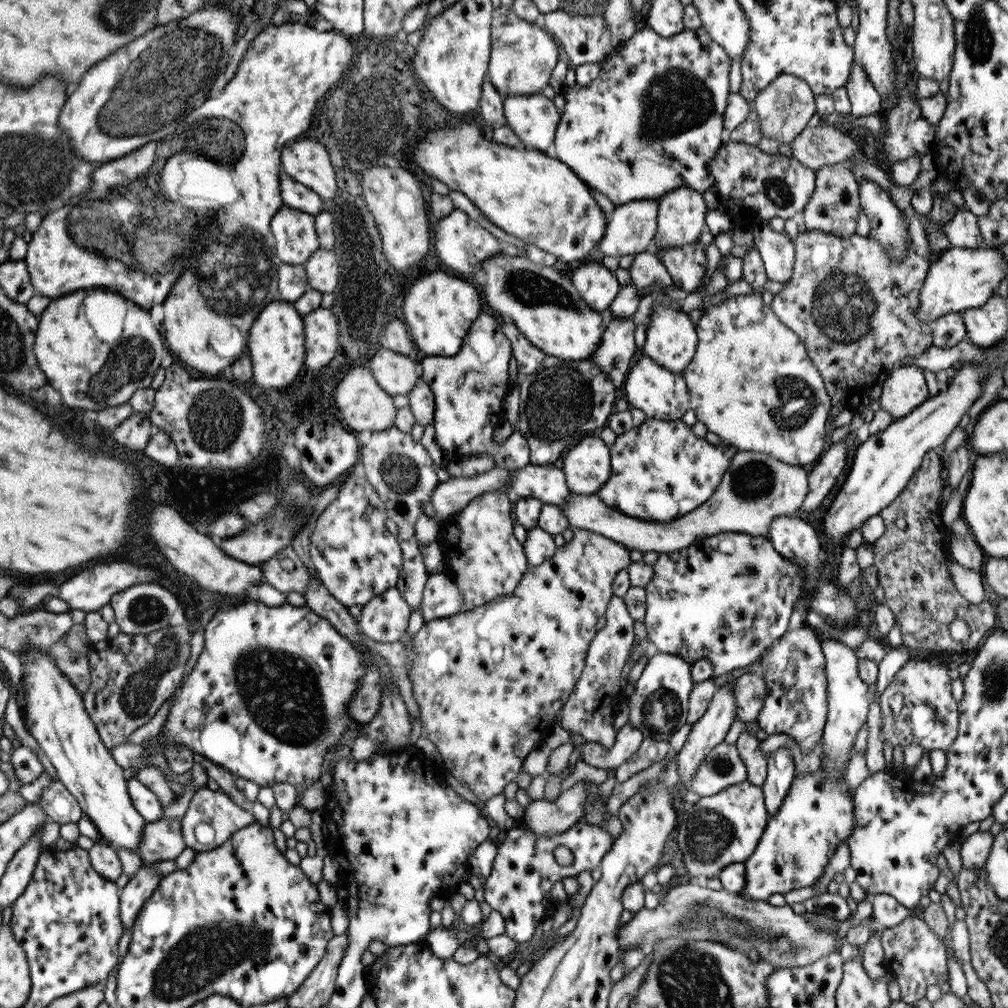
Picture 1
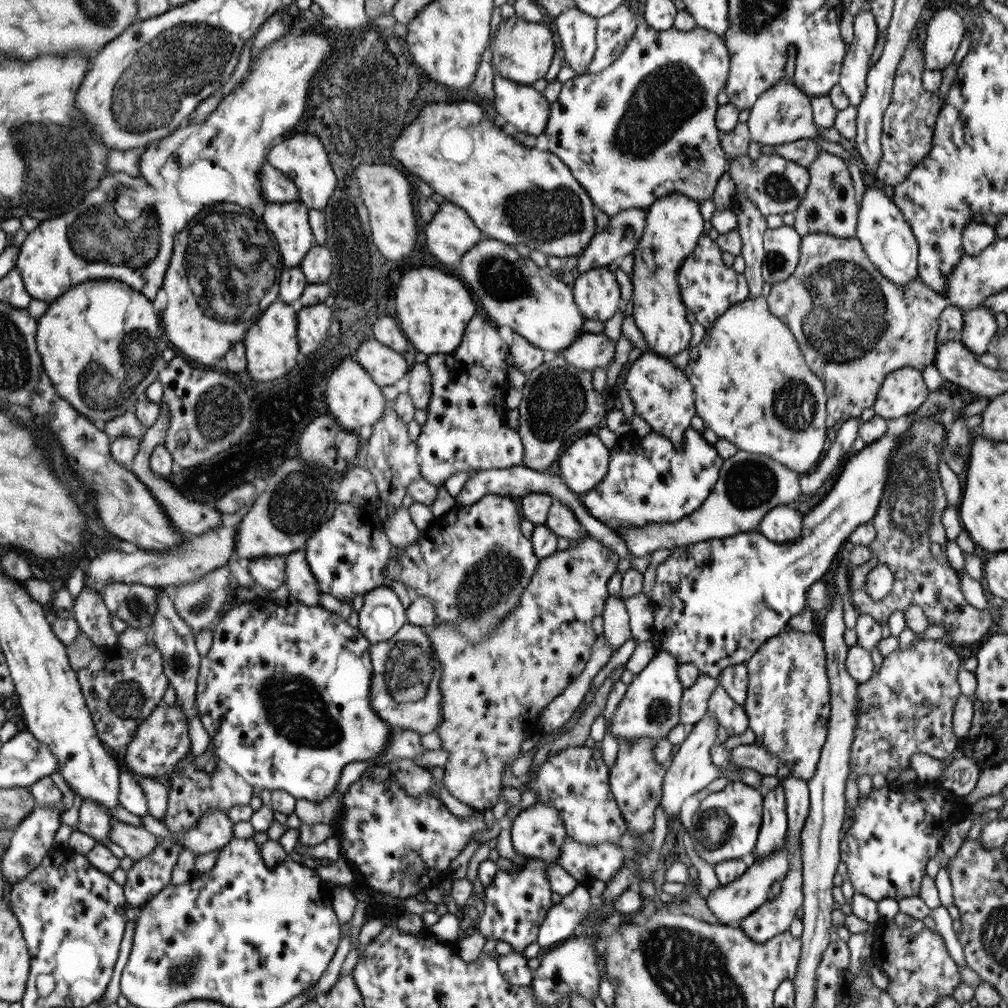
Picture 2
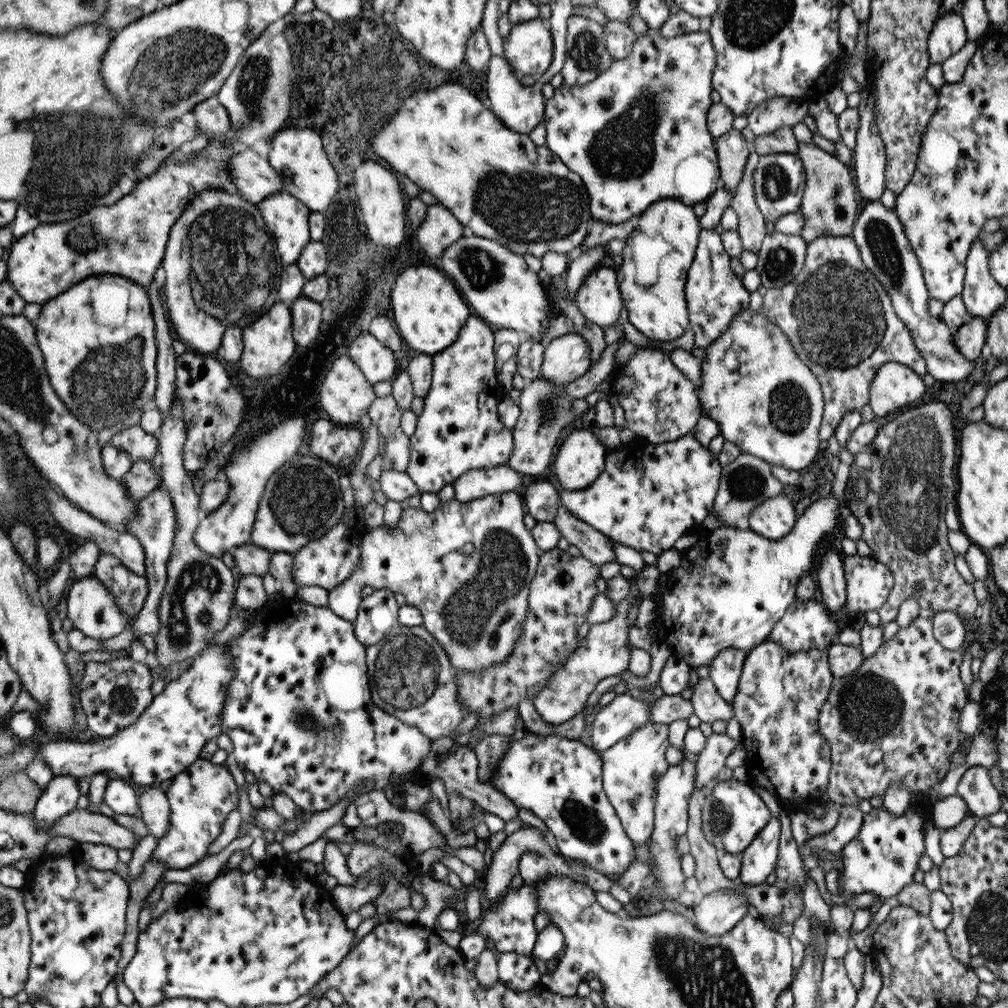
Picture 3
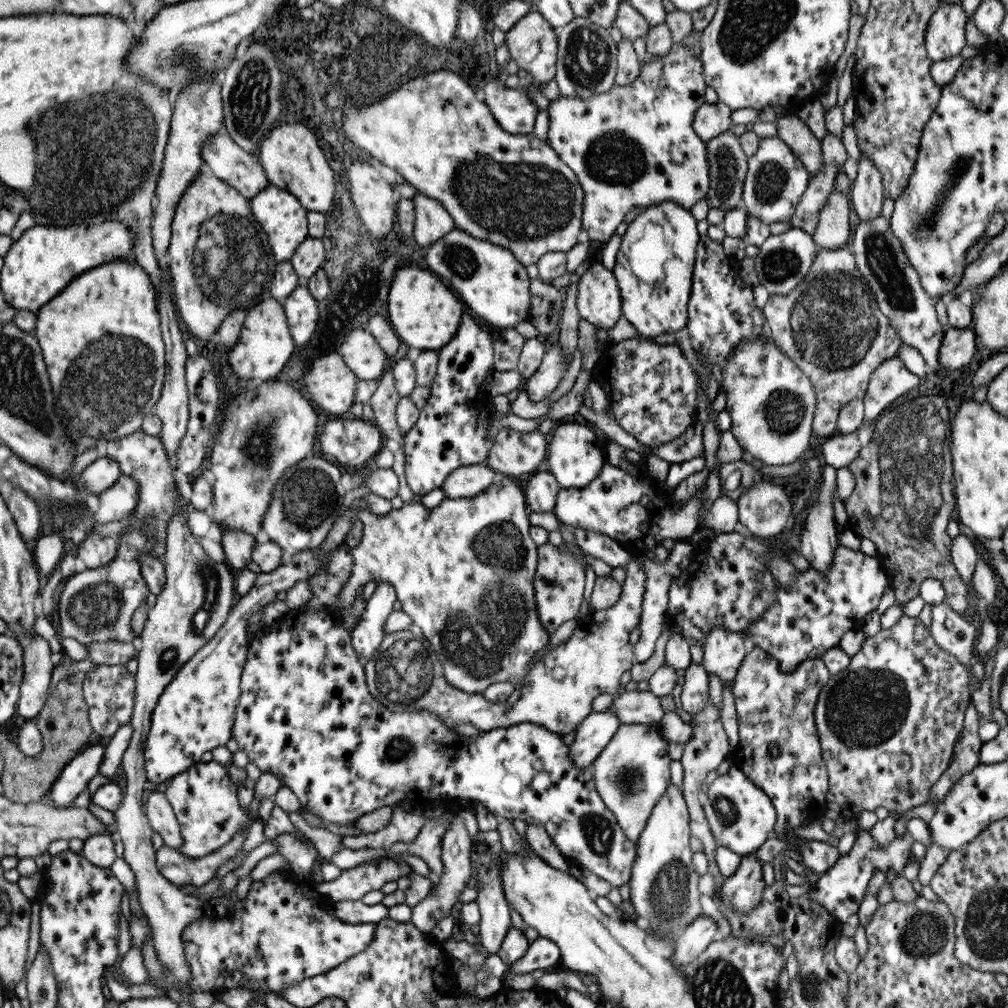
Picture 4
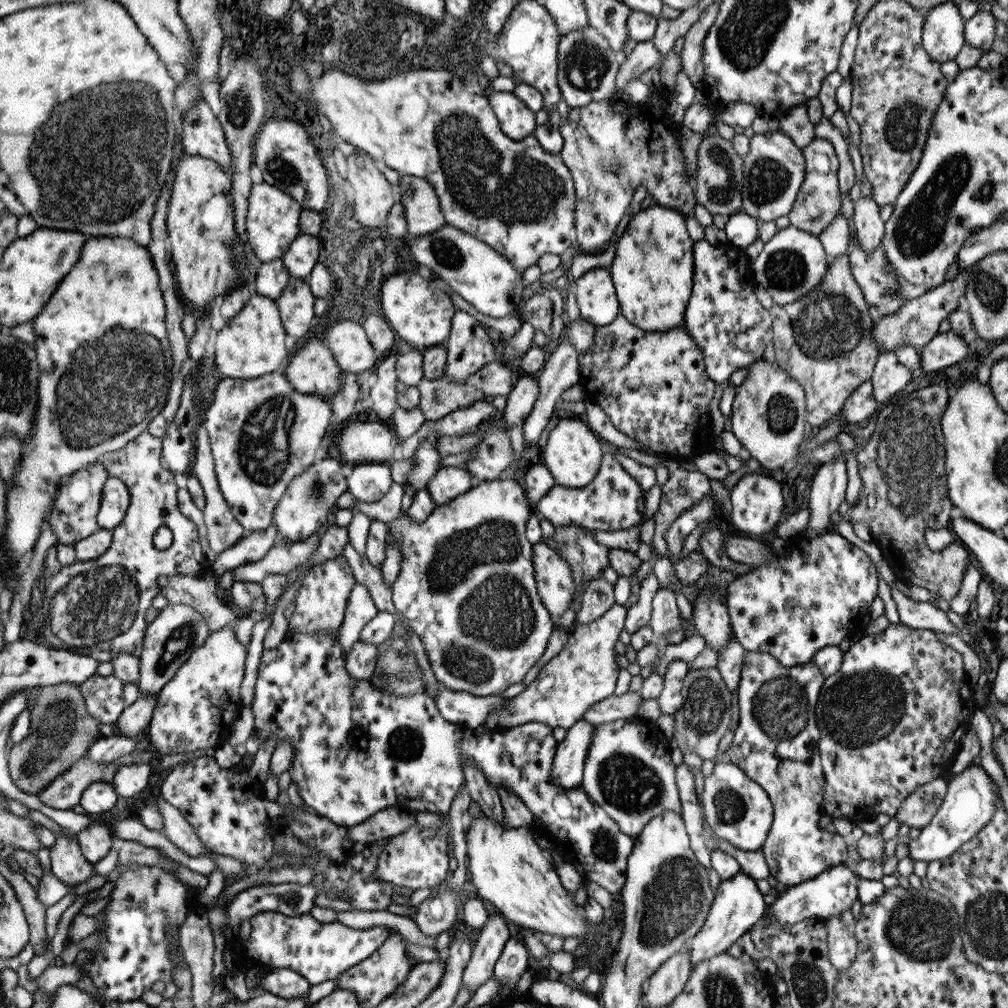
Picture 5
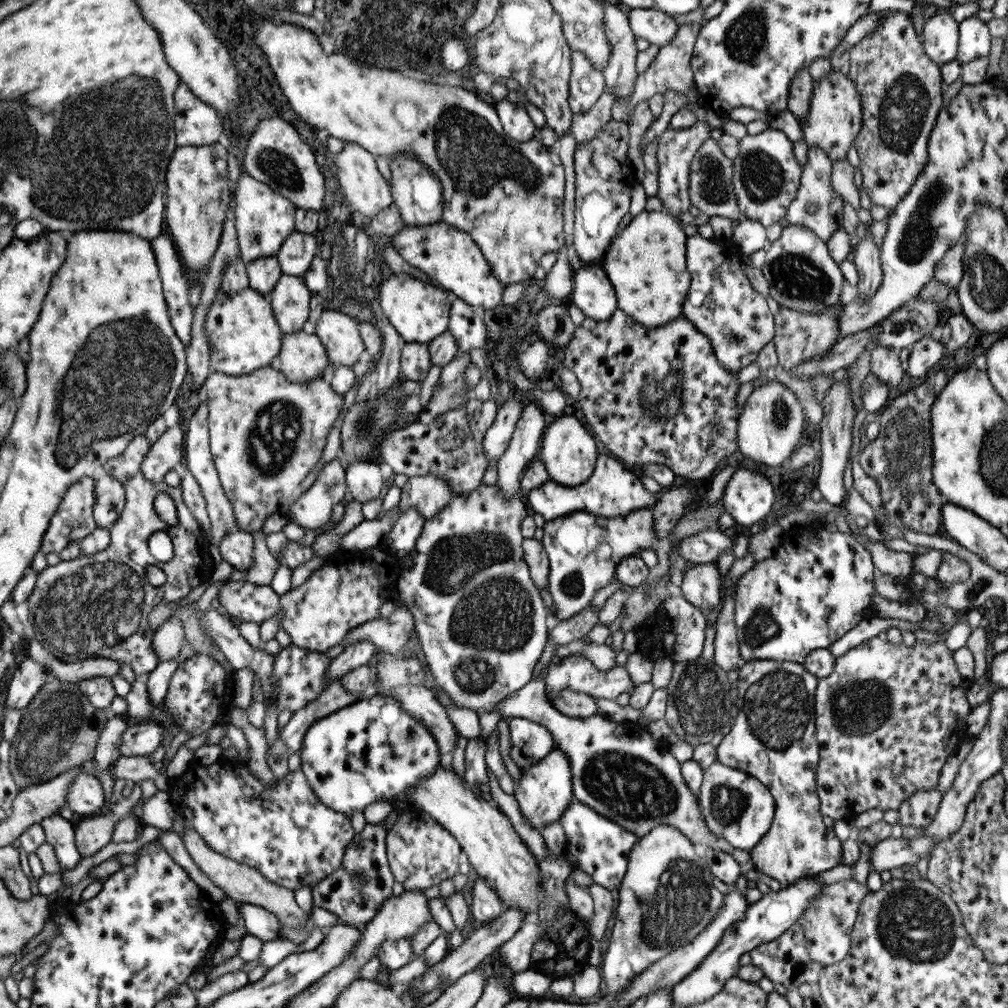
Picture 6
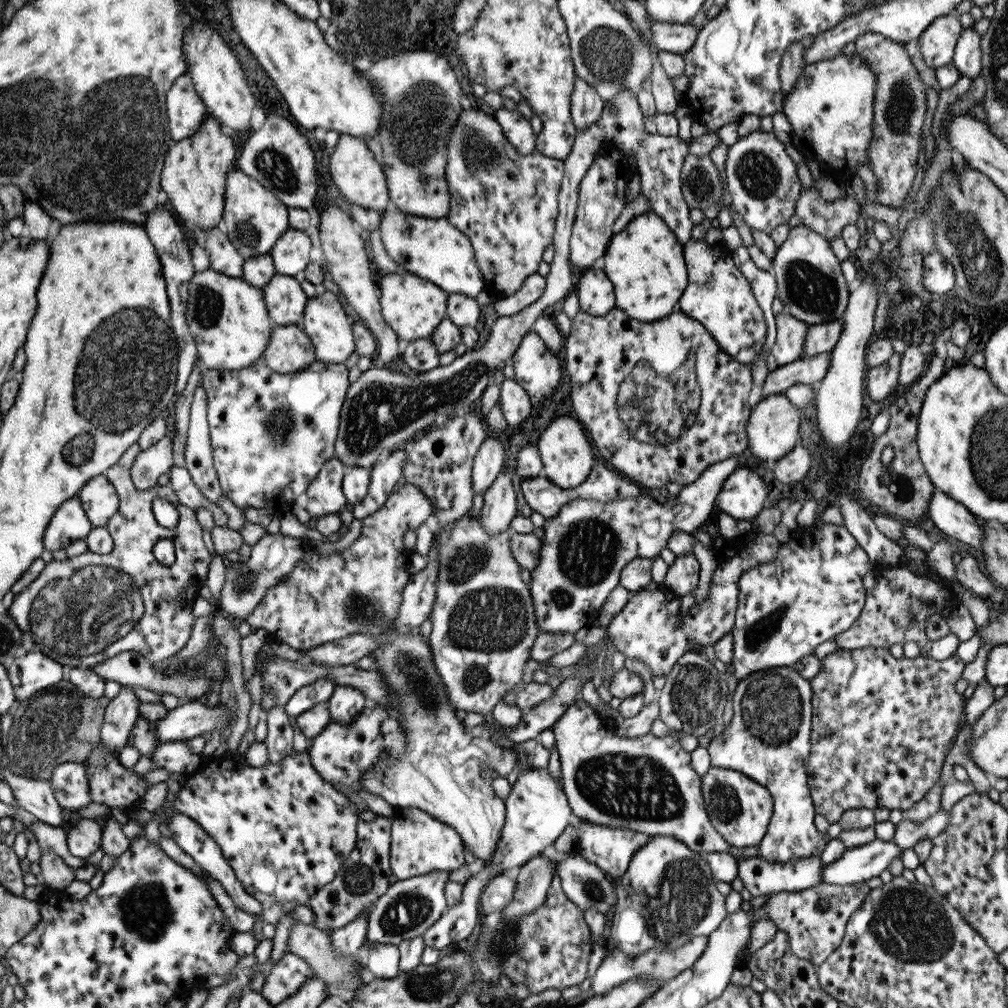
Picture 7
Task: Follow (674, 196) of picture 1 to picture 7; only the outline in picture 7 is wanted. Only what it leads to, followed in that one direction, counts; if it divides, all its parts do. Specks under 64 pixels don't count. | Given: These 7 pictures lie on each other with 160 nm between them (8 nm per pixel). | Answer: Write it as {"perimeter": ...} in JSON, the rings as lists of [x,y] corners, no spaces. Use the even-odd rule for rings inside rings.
{"perimeter":[[[650,211],[636,215],[608,241],[602,271],[611,281],[615,307],[645,322],[679,309],[679,297],[687,286],[682,245],[661,218]]]}

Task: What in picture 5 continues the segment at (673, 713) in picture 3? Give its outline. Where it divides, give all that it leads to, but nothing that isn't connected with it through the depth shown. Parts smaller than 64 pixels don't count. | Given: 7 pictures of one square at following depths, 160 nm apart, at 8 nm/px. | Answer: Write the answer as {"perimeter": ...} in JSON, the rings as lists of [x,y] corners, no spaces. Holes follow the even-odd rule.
{"perimeter":[[[627,691],[620,696],[611,695],[594,705],[581,715],[581,719],[591,723],[591,725],[615,722],[616,720],[634,720],[637,705],[643,701],[638,695],[638,691],[631,693]]]}

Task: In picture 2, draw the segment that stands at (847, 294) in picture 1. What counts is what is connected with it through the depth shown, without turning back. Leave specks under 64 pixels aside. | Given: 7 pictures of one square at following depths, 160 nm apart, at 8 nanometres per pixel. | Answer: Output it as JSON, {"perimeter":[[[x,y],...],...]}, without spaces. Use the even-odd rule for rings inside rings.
{"perimeter":[[[813,233],[801,237],[799,241],[799,259],[793,274],[787,280],[772,284],[769,294],[764,299],[766,300],[768,311],[773,313],[773,316],[776,316],[791,331],[799,350],[802,352],[808,369],[824,384],[827,413],[825,424],[827,427],[833,426],[835,422],[845,422],[848,418],[859,417],[861,410],[869,408],[873,404],[873,401],[875,401],[877,390],[880,388],[883,377],[888,372],[901,367],[909,367],[922,371],[925,366],[932,364],[935,354],[934,345],[938,329],[938,316],[950,304],[945,297],[933,292],[928,286],[925,286],[918,275],[916,275],[906,288],[889,282],[869,263],[867,255],[863,253],[861,243],[859,243],[855,236],[839,238],[825,233]]]}

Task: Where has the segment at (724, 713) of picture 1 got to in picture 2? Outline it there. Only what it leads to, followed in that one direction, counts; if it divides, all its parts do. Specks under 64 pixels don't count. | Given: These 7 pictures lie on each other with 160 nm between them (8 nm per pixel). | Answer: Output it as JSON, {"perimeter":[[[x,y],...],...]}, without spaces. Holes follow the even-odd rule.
{"perimeter":[[[704,716],[695,725],[691,726],[685,740],[681,742],[679,749],[670,759],[671,764],[664,770],[659,803],[667,816],[677,816],[679,808],[681,808],[681,802],[685,798],[689,798],[691,794],[695,795],[714,778],[725,777],[732,781],[739,776],[737,770],[723,770],[723,768],[717,768],[710,761],[710,746],[715,745],[716,729],[719,727],[716,720],[717,718]]]}

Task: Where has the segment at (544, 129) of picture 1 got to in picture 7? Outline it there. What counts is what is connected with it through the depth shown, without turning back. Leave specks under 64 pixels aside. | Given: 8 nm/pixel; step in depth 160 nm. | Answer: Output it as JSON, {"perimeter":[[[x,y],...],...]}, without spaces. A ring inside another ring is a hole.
{"perimeter":[[[498,109],[493,114],[497,125],[501,127],[503,137],[513,146],[519,155],[529,155],[534,152],[536,135],[530,127],[530,122],[516,110]]]}

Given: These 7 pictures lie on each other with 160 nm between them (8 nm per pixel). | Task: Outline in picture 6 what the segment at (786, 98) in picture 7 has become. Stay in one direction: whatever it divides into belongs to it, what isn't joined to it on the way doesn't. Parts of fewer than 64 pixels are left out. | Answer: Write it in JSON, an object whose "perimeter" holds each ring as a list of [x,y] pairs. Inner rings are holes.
{"perimeter":[[[831,68],[823,78],[812,81],[809,112],[800,122],[802,140],[807,147],[815,147],[825,152],[831,161],[845,159],[851,143],[861,129],[861,101],[854,82],[837,69]]]}

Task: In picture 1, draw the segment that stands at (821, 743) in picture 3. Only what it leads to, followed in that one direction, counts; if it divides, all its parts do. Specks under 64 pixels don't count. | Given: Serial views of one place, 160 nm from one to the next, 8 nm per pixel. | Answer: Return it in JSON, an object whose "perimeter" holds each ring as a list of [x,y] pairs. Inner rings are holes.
{"perimeter":[[[808,628],[787,630],[759,661],[766,693],[755,721],[768,736],[780,733],[791,737],[803,754],[812,752],[821,741],[826,719],[826,677],[820,642]]]}

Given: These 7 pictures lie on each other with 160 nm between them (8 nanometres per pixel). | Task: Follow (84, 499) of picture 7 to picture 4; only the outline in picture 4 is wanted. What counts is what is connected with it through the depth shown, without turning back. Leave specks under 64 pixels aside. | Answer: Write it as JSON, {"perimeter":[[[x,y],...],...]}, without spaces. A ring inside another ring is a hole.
{"perimeter":[[[120,474],[117,480],[98,494],[98,508],[94,512],[94,522],[105,524],[121,520],[135,508],[138,486],[132,476]]]}

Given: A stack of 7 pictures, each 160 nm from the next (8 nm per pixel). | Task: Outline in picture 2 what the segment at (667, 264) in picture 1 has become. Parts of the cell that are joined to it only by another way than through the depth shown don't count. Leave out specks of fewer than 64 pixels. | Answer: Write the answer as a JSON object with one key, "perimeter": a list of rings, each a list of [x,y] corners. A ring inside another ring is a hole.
{"perimeter":[[[703,232],[693,252],[683,260],[676,276],[684,307],[694,314],[695,320],[704,328],[712,326],[730,306],[748,297],[745,277],[724,266],[720,262],[720,253],[716,242],[707,237],[707,232]]]}

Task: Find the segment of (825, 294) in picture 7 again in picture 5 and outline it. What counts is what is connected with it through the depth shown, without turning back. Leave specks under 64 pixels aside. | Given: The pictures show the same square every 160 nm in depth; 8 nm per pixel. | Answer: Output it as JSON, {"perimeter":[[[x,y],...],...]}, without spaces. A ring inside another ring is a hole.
{"perimeter":[[[790,224],[763,244],[761,253],[750,260],[750,267],[755,283],[765,288],[776,304],[783,305],[811,292],[822,281],[826,262],[819,239]]]}

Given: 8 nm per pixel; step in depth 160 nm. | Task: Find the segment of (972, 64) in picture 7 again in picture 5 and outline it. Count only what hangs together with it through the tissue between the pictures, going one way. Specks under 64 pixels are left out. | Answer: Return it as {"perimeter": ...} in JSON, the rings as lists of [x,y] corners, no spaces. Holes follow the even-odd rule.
{"perimeter":[[[989,8],[979,9],[969,20],[964,21],[964,43],[989,51],[995,38],[994,19]]]}

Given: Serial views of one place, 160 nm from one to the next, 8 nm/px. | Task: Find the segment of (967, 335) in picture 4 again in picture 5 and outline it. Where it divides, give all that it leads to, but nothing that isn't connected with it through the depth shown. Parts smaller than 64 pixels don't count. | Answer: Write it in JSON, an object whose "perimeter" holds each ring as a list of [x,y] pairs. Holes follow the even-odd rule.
{"perimeter":[[[951,329],[937,333],[925,346],[919,349],[920,370],[935,372],[965,358],[967,343]]]}

